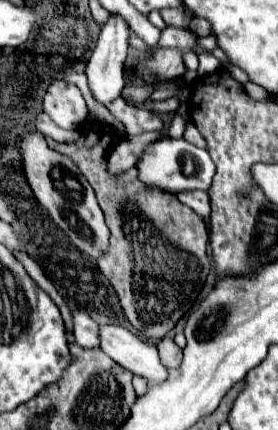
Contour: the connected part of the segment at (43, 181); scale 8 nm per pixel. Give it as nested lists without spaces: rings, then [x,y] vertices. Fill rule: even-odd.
[[[40,132],[26,134],[22,138],[20,152],[24,158],[26,178],[40,204],[50,212],[52,220],[70,236],[72,244],[80,248],[80,252],[84,252],[90,260],[100,260],[108,252],[110,232],[88,180],[82,176],[82,172],[74,166],[74,162],[68,156],[50,150]]]

